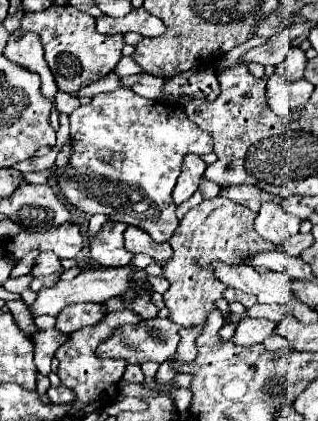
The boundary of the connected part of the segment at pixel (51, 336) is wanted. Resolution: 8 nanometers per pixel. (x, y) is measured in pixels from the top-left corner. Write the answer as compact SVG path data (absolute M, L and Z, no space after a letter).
M48 329L48 331L40 331L34 335L34 343L36 343L36 351L34 351L34 361L38 371L48 377L50 373L50 363L54 359L54 351L66 341L68 337L62 335L58 329Z

